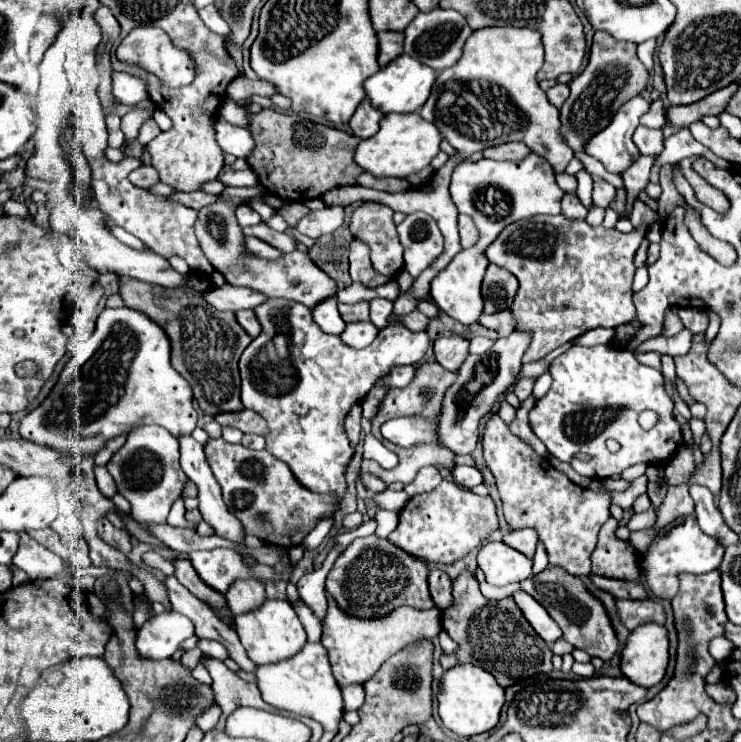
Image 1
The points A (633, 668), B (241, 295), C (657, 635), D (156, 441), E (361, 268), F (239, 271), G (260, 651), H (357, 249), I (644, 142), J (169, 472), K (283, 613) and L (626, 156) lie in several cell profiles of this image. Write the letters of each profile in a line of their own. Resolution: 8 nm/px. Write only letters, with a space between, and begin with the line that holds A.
A C
B
D J
E H
F
G K
I
L

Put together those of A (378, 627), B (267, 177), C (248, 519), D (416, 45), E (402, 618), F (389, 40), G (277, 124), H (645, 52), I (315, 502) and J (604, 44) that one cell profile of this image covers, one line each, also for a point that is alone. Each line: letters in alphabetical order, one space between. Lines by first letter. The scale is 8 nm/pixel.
A E
B G
C I
D
F
H
J

